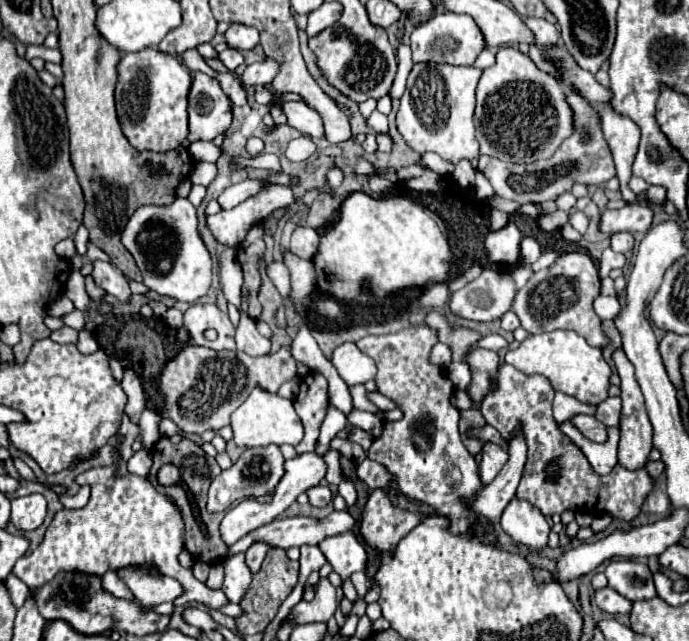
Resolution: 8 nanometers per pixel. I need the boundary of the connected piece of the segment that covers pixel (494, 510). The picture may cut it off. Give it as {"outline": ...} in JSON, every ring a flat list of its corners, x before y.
{"outline":[[517,437,515,441,509,443,507,465,501,469,501,473,495,477,493,483,485,485,483,491,475,495,475,503,471,503,471,511,475,511,475,515,483,515,483,519,487,521,499,521,503,509,517,491,525,459,527,459,527,445,523,437]]}

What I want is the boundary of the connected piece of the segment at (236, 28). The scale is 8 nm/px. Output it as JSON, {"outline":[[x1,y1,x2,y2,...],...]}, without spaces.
{"outline":[[231,23,227,33,225,33,225,41,227,41,229,47,245,51,245,49,253,49,259,43,259,33,257,33,255,27]]}

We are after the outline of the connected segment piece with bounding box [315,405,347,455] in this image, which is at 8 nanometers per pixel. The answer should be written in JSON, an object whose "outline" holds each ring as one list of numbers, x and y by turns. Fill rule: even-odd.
{"outline":[[329,405,329,411,327,411,327,417,321,425,321,435,319,435,319,447,315,449,319,455,325,455,327,449,329,449,329,441,337,435,337,431,345,429,347,425,347,419,345,419,345,413,339,411,335,405]]}

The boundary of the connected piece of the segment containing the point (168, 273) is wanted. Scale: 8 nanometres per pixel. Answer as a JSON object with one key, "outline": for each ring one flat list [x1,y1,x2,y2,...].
{"outline":[[177,197,173,201,173,205,167,207,159,207,159,205,147,205,147,207,139,207,133,217,129,219,129,223,125,225,123,233,121,233,121,241,123,245,129,249,129,253,135,257,141,273,143,273,143,283,155,291,157,295,169,295,177,301,187,301,187,303,195,303,199,297,203,297,209,287,211,287,211,277,213,277,213,269,211,269,211,255,207,251,207,247,203,245,199,233,197,233,197,217,195,217,195,207,191,205,189,199,185,197]]}

